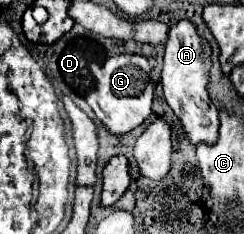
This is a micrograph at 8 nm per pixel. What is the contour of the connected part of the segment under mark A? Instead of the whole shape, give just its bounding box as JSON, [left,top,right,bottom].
[162,19,218,145]

